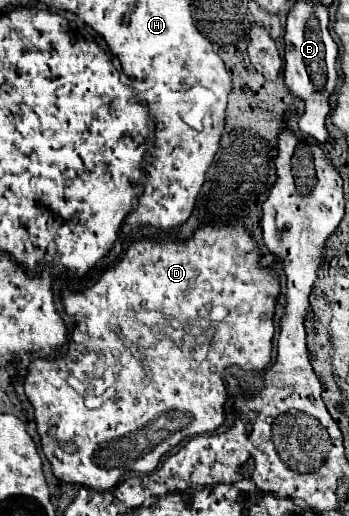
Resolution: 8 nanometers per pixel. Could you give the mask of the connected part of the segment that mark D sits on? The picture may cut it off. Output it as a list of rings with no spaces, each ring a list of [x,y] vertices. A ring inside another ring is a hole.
[[[240,223],[230,225],[230,227],[200,227],[188,241],[170,241],[170,243],[148,241],[148,239],[134,241],[128,247],[124,259],[116,267],[112,267],[108,273],[104,273],[96,281],[94,287],[90,287],[82,293],[64,291],[64,299],[62,299],[64,309],[74,323],[67,355],[60,355],[58,359],[32,361],[28,375],[26,375],[26,383],[24,383],[26,395],[28,395],[30,403],[34,405],[34,421],[38,425],[38,433],[42,439],[42,451],[48,457],[48,461],[52,463],[52,473],[60,481],[82,483],[94,491],[108,491],[126,473],[154,471],[158,467],[160,459],[166,453],[170,453],[184,437],[210,433],[216,427],[220,427],[224,421],[224,403],[226,403],[226,383],[222,381],[224,369],[228,369],[232,365],[240,365],[242,369],[262,371],[270,363],[272,337],[274,337],[272,319],[274,319],[274,305],[276,305],[278,293],[280,293],[280,281],[278,281],[276,273],[258,265],[258,247],[252,241],[250,233]],[[70,441],[76,445],[74,453],[66,453],[62,449],[62,443],[70,443]]]

